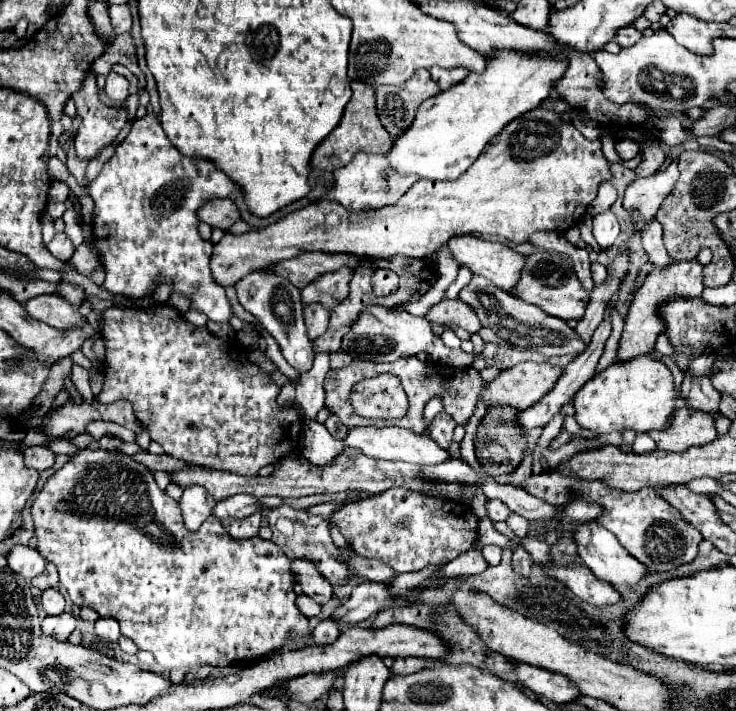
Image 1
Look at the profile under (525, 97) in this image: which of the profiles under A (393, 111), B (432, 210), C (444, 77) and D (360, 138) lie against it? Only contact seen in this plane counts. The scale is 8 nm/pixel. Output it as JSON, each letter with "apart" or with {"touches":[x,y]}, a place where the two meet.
{"A":{"touches":[415,114]},"B":{"touches":[481,152]},"C":{"touches":[455,85]},"D":{"touches":[389,146]}}

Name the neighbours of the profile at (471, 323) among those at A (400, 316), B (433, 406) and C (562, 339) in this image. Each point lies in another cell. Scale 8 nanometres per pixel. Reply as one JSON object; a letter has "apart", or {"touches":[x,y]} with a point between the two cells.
{"A":{"touches":[427,320]},"B":"apart","C":{"touches":[472,308]}}

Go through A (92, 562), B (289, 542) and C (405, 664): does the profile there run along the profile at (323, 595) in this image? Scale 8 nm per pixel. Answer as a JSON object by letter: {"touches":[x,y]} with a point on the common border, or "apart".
{"A":{"touches":[292,571]},"B":{"touches":[316,566]},"C":"apart"}

